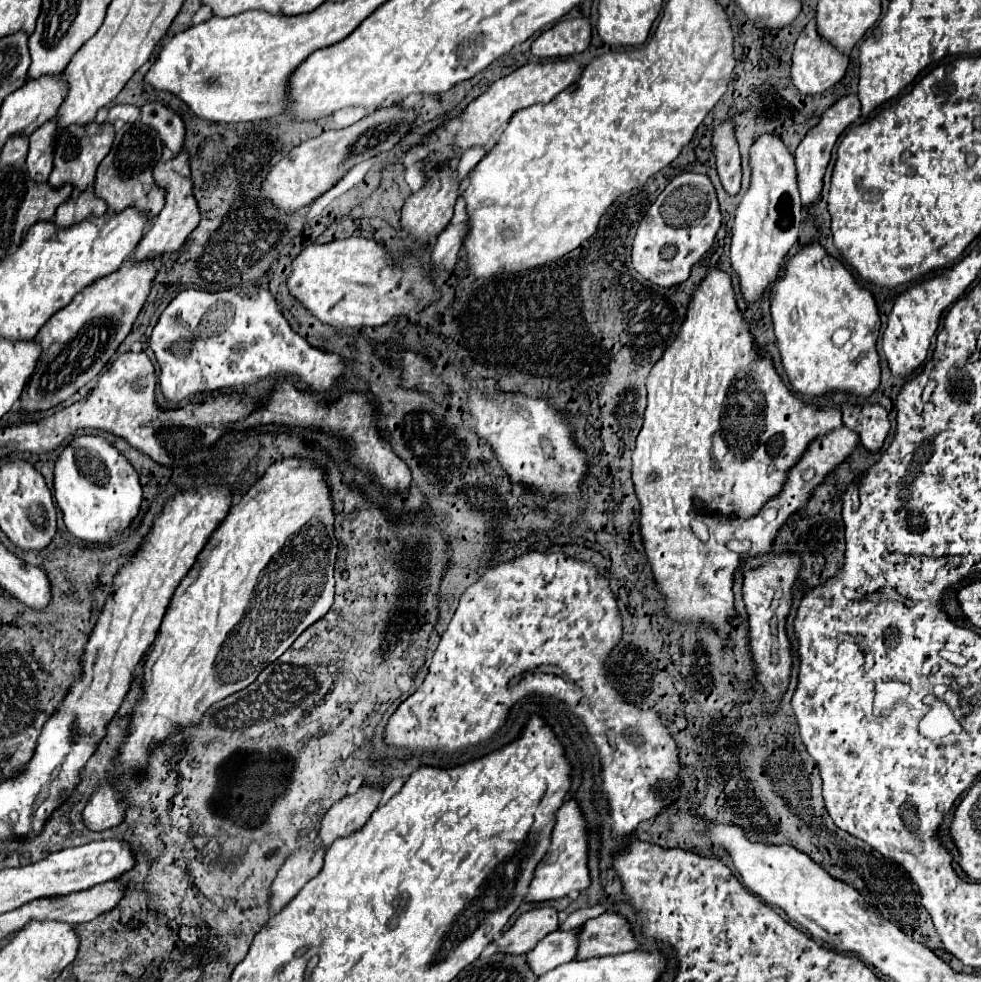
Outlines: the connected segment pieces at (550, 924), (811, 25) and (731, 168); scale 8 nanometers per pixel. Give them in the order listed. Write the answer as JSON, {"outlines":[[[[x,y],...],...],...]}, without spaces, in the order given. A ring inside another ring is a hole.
{"outlines":[[[[554,907],[530,909],[522,913],[516,923],[498,939],[498,949],[506,949],[506,953],[528,953],[548,933],[556,931],[558,925],[560,919]]],[[[816,19],[808,21],[808,25],[800,33],[800,37],[796,39],[794,53],[792,53],[792,81],[794,81],[794,85],[804,95],[824,93],[824,91],[828,91],[830,87],[834,87],[844,77],[846,67],[848,67],[848,55],[840,53],[824,37],[818,35],[818,31],[816,31]]],[[[722,121],[714,133],[712,133],[712,153],[716,157],[716,169],[718,177],[722,181],[722,187],[736,195],[740,191],[740,153],[738,143],[734,137],[734,121]]]]}

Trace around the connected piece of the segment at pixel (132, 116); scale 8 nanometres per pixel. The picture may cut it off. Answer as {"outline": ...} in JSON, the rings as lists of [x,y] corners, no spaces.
{"outline":[[[114,105],[114,107],[110,107],[106,121],[122,125],[122,123],[136,121],[138,117],[140,117],[140,107],[136,107],[136,105]]]}

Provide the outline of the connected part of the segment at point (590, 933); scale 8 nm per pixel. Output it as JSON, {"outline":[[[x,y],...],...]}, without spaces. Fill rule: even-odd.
{"outline":[[[604,913],[584,923],[576,959],[590,959],[590,957],[634,951],[638,949],[638,945],[640,943],[636,941],[628,919],[624,919],[618,913]]]}

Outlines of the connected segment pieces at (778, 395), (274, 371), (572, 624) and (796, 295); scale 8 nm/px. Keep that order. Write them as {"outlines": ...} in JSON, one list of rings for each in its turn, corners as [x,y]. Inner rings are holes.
{"outlines":[[[[710,269],[706,273],[706,277],[702,279],[702,283],[698,285],[698,289],[692,293],[688,309],[686,309],[686,321],[682,323],[676,339],[666,347],[666,351],[660,357],[660,361],[652,367],[646,387],[648,387],[648,405],[646,405],[646,411],[644,411],[644,425],[642,425],[642,431],[638,433],[636,449],[634,449],[634,455],[632,455],[632,461],[634,461],[632,481],[634,481],[634,487],[636,487],[638,501],[642,505],[640,531],[642,531],[642,539],[644,539],[644,549],[646,549],[648,561],[652,565],[652,571],[654,571],[654,577],[656,577],[656,585],[658,585],[658,589],[664,595],[668,617],[672,617],[674,621],[682,621],[682,623],[706,621],[706,623],[714,625],[714,629],[718,631],[720,637],[728,637],[728,631],[730,631],[728,621],[734,615],[732,587],[730,589],[724,589],[724,587],[722,589],[720,587],[706,589],[706,577],[702,577],[702,552],[697,552],[702,551],[702,549],[698,549],[699,546],[702,547],[702,544],[698,544],[698,537],[694,533],[690,533],[690,523],[696,519],[697,515],[708,526],[708,519],[704,519],[708,515],[703,512],[704,508],[700,502],[694,503],[690,511],[690,503],[700,499],[708,507],[710,513],[720,511],[722,507],[728,505],[728,507],[732,507],[732,513],[736,517],[752,517],[754,513],[758,513],[758,509],[770,497],[774,497],[774,493],[778,493],[778,489],[782,489],[782,481],[786,481],[786,469],[790,469],[790,465],[794,465],[794,461],[798,461],[798,457],[802,457],[802,453],[806,451],[806,445],[810,445],[810,441],[814,441],[814,437],[820,437],[822,433],[828,433],[830,429],[842,427],[842,413],[840,413],[840,409],[836,405],[832,405],[832,407],[814,407],[814,405],[798,399],[786,387],[786,383],[782,381],[782,377],[776,373],[776,369],[772,365],[772,357],[770,355],[760,355],[760,351],[758,351],[758,347],[756,347],[756,343],[752,339],[750,325],[744,321],[744,315],[740,313],[740,309],[736,305],[736,295],[734,295],[734,289],[732,289],[732,277],[726,271],[722,271],[722,269]]],[[[238,287],[220,293],[180,291],[160,315],[150,347],[160,365],[162,393],[170,403],[204,391],[244,387],[270,375],[296,377],[312,391],[324,393],[344,373],[342,357],[310,347],[290,329],[276,299],[262,287]]],[[[536,551],[510,561],[500,561],[462,593],[458,609],[434,653],[424,685],[402,701],[402,705],[390,717],[384,739],[386,743],[406,747],[410,753],[438,749],[458,751],[490,739],[504,725],[510,707],[524,695],[552,695],[564,701],[568,709],[586,725],[602,761],[604,793],[608,797],[612,815],[612,835],[628,837],[638,823],[632,821],[632,813],[658,811],[658,805],[678,801],[680,761],[676,741],[660,717],[652,709],[640,709],[624,701],[608,679],[606,659],[620,639],[622,615],[608,579],[598,573],[596,565],[572,559],[564,553]],[[658,787],[666,787],[666,795],[660,793]]],[[[810,241],[806,243],[788,263],[786,263],[786,273],[784,277],[780,277],[772,289],[770,289],[770,315],[772,315],[772,321],[774,321],[774,333],[776,333],[776,339],[778,339],[778,347],[780,347],[780,353],[782,353],[782,365],[784,365],[784,371],[788,373],[788,379],[792,383],[792,387],[802,393],[802,395],[810,395],[810,397],[816,397],[816,395],[824,395],[824,393],[836,393],[836,391],[842,391],[842,393],[852,393],[852,395],[858,395],[858,397],[868,397],[872,395],[872,391],[880,385],[880,357],[878,357],[878,351],[876,351],[876,339],[878,339],[878,331],[880,331],[880,315],[878,315],[878,307],[876,307],[876,301],[872,297],[872,293],[864,287],[860,287],[860,283],[854,279],[854,275],[834,257],[830,257],[826,253],[826,249],[818,243],[818,241]]]]}

